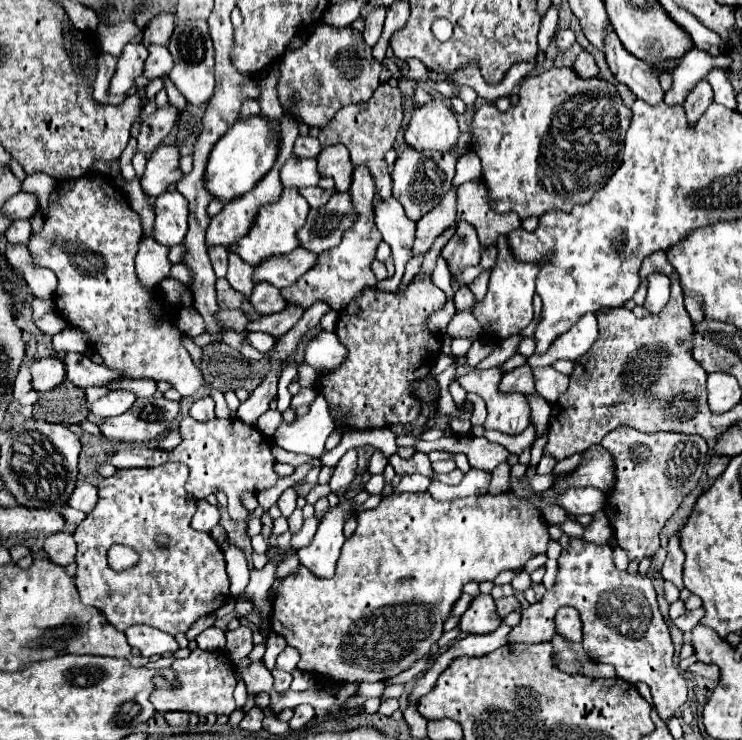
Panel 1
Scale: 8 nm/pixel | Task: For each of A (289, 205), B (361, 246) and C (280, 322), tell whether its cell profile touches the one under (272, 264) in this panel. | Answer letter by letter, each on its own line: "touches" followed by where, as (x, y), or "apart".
A: touches (276, 254)
B: touches (301, 275)
C: apart

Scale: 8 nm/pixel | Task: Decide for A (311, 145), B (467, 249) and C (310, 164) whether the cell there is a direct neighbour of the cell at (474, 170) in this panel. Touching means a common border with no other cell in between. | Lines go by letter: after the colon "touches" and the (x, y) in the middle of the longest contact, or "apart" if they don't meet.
A: apart
B: apart
C: apart

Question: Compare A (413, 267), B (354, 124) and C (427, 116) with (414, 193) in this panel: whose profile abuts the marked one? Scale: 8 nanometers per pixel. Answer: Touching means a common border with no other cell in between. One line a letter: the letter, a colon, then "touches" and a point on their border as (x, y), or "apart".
A: apart
B: touches (391, 182)
C: touches (429, 149)

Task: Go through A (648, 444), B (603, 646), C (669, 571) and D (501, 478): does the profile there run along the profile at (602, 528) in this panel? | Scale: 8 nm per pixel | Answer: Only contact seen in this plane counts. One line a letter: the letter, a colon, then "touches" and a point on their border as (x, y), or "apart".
A: touches (608, 522)
B: touches (594, 543)
C: apart
D: apart

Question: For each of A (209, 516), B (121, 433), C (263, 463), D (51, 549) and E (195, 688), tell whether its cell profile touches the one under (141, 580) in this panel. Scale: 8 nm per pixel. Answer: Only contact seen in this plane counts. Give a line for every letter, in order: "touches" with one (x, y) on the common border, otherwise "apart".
A: touches (192, 518)
B: apart
C: touches (165, 463)
D: touches (75, 546)
E: apart

